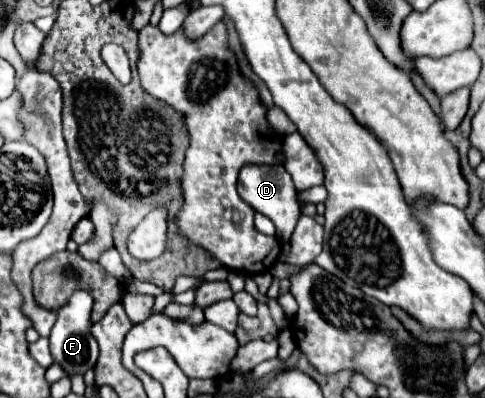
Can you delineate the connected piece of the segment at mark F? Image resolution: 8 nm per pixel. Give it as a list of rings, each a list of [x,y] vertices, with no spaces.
[[[78,290],[76,294],[72,294],[68,304],[58,310],[58,318],[50,334],[50,354],[54,358],[54,364],[62,366],[68,376],[86,374],[96,364],[98,358],[98,344],[90,334],[90,308],[92,296],[84,290]]]

